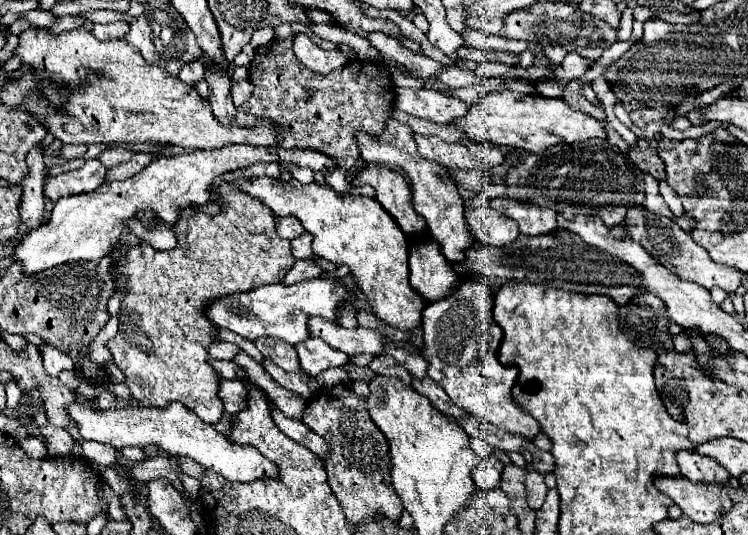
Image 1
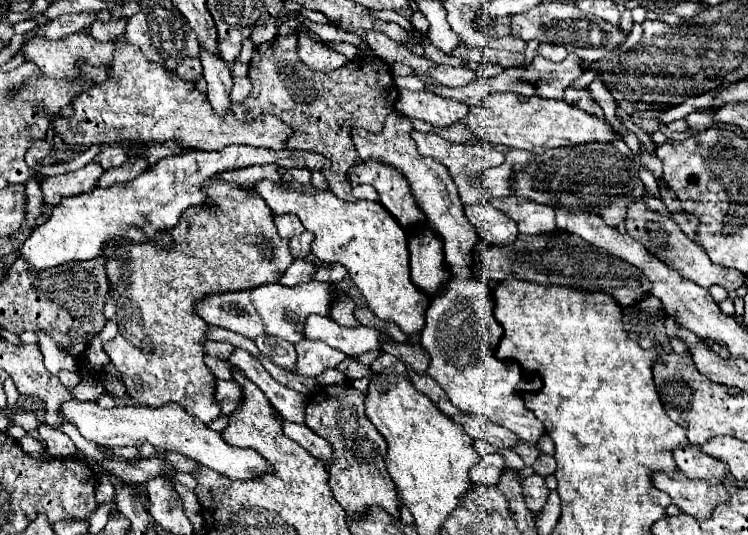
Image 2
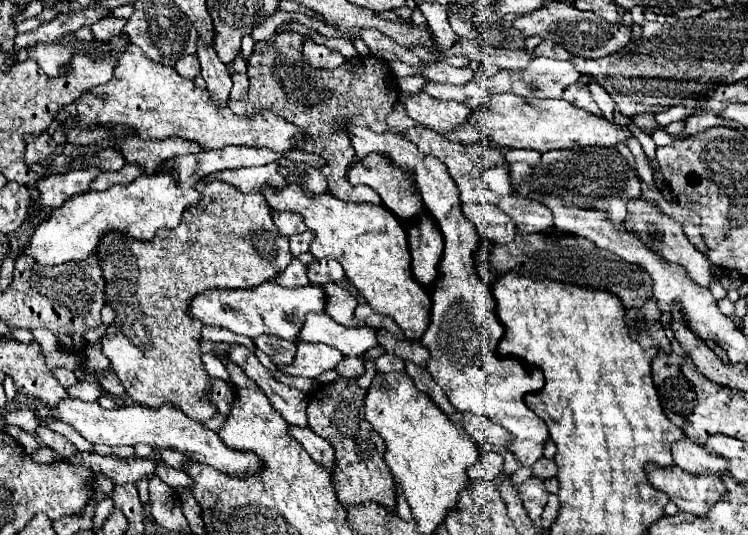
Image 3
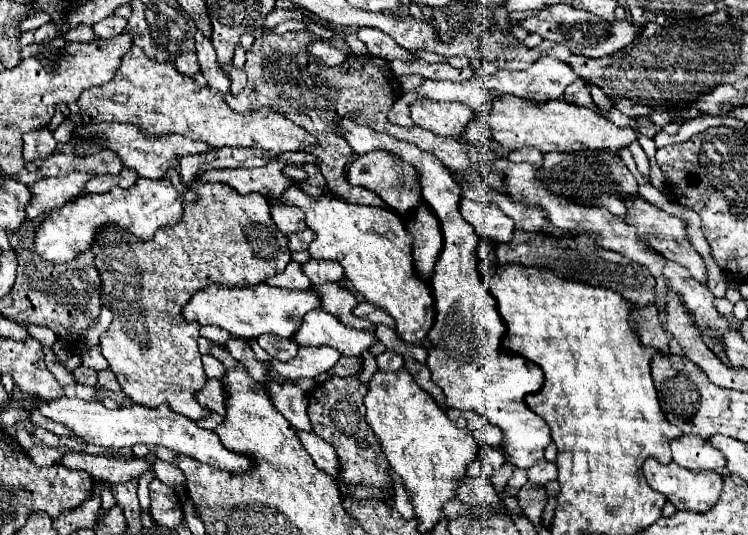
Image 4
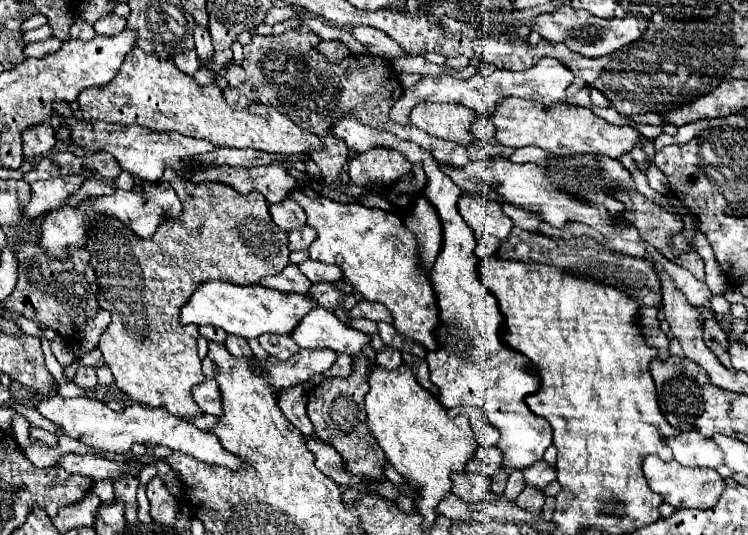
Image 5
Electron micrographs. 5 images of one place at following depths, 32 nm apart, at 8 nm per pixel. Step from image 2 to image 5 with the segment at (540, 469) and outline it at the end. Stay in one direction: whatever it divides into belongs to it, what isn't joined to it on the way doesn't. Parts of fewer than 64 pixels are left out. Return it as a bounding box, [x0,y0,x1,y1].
[524,460,556,490]

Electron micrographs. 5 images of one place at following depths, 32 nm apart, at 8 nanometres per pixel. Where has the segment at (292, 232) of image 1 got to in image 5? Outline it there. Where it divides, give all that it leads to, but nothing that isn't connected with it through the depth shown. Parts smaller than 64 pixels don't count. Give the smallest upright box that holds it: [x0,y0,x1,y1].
[270,202,306,232]

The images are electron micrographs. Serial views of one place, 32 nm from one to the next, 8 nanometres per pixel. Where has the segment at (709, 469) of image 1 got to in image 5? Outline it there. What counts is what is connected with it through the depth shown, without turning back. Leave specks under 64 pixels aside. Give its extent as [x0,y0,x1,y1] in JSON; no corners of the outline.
[668,432,724,468]

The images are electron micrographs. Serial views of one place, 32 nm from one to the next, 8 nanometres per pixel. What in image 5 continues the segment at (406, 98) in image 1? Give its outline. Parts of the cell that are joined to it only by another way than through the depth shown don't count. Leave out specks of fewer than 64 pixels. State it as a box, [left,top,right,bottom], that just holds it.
[410,102,474,146]

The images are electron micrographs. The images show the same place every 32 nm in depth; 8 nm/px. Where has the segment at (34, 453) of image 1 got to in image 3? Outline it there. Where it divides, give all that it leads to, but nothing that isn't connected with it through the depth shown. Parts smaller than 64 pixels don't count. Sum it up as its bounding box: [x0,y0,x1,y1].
[18,432,40,454]

